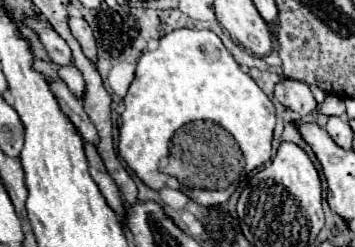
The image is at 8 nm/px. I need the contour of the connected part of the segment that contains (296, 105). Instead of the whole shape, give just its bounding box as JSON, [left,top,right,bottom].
[274,79,316,117]

